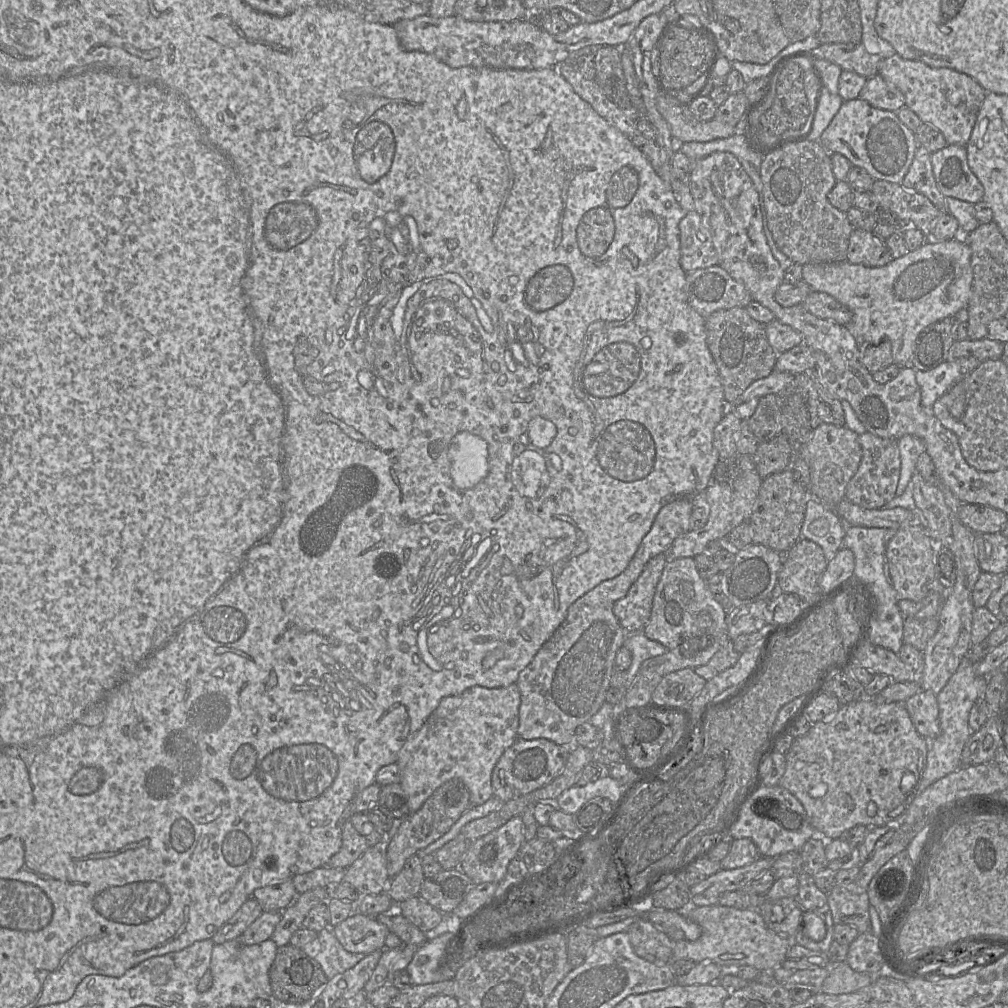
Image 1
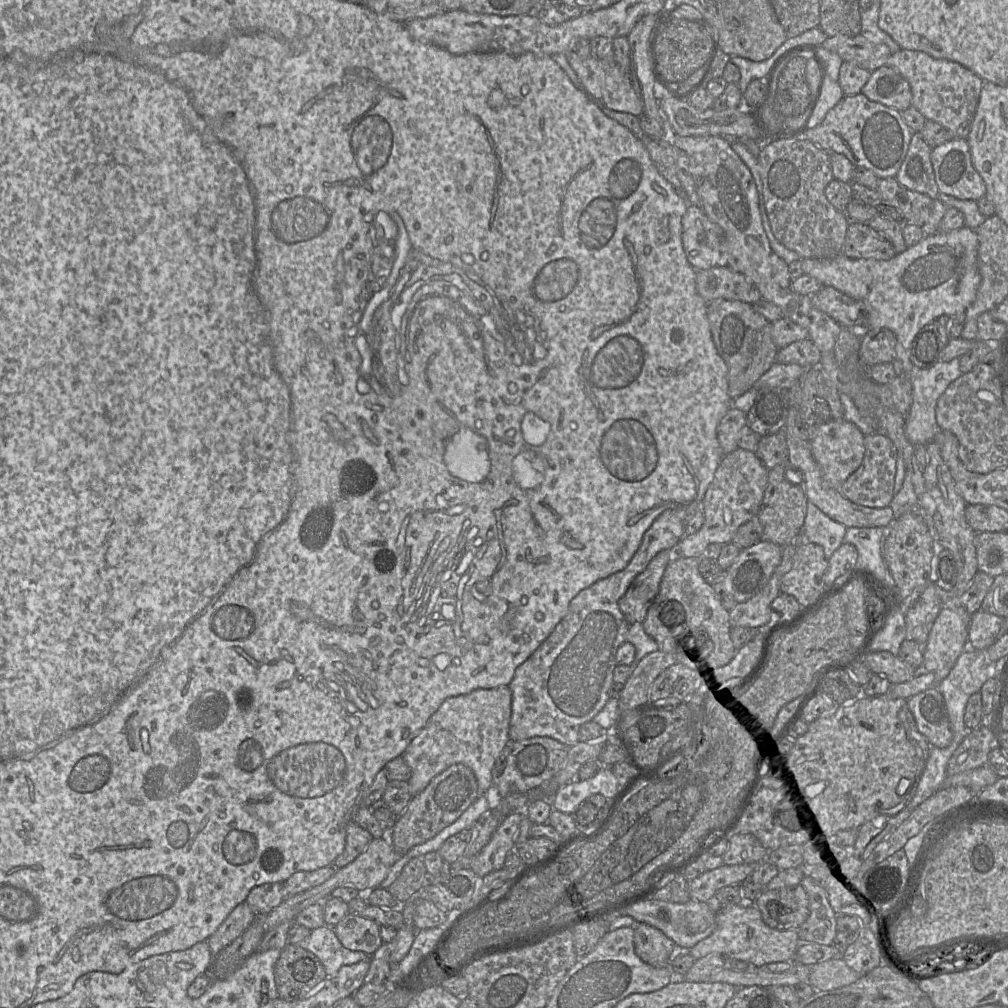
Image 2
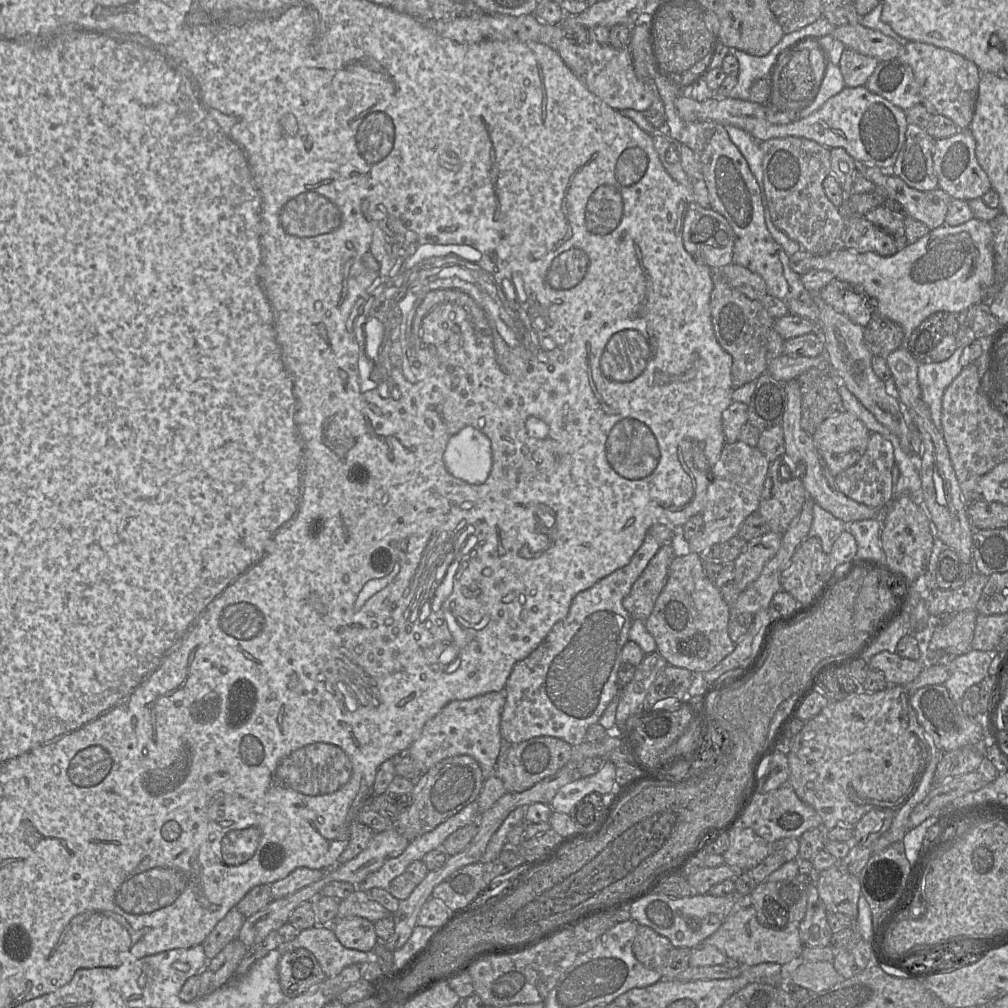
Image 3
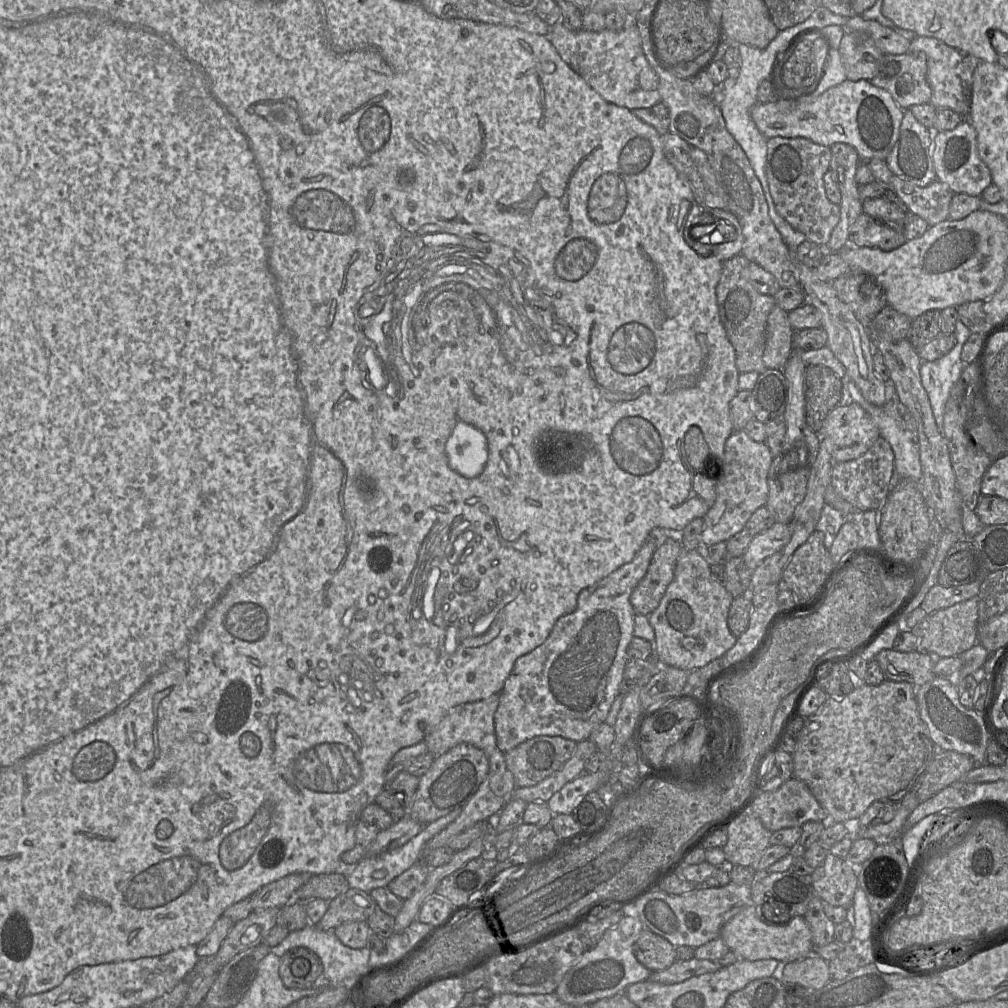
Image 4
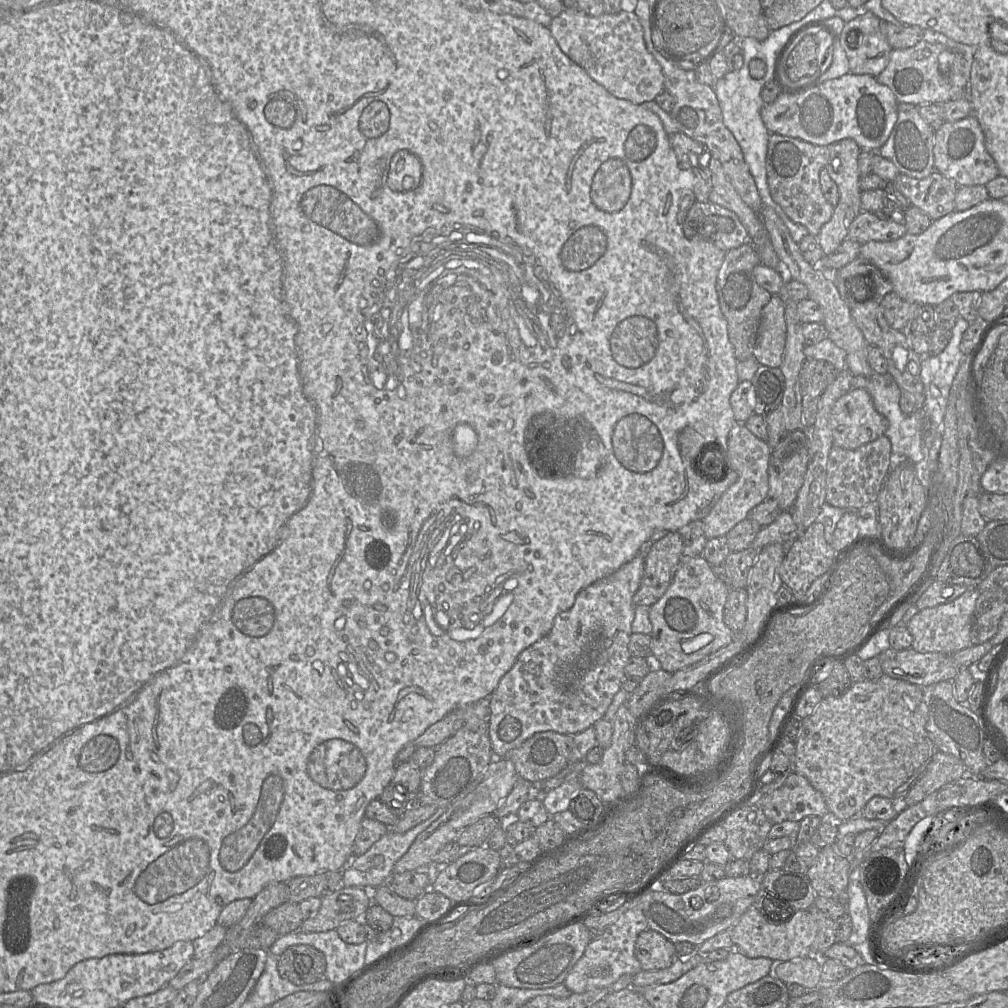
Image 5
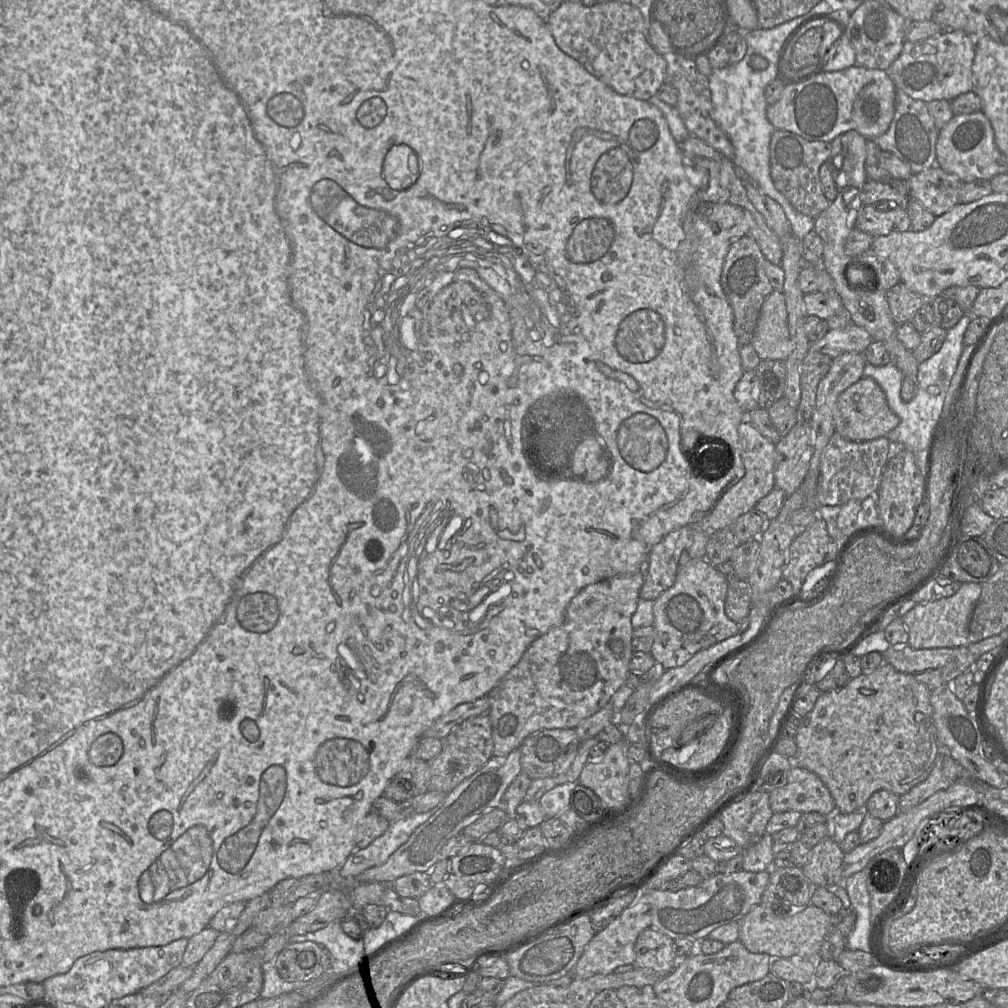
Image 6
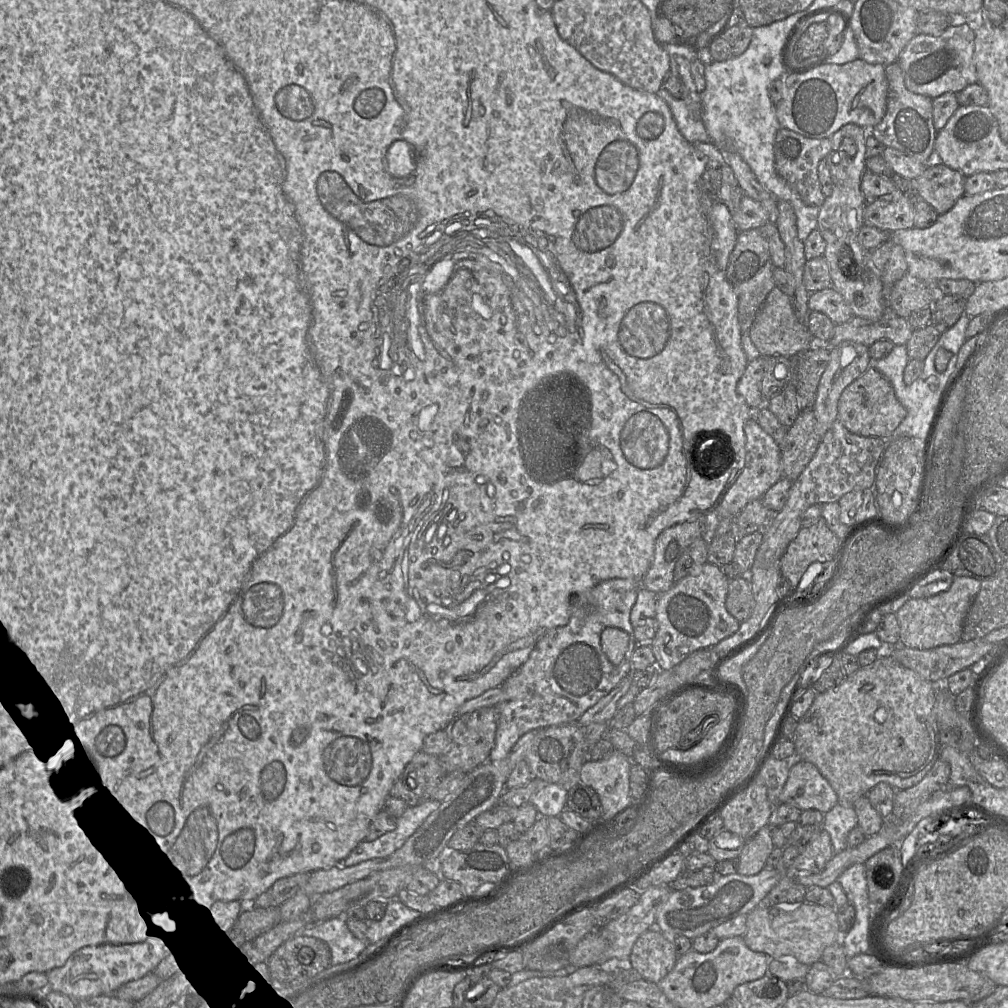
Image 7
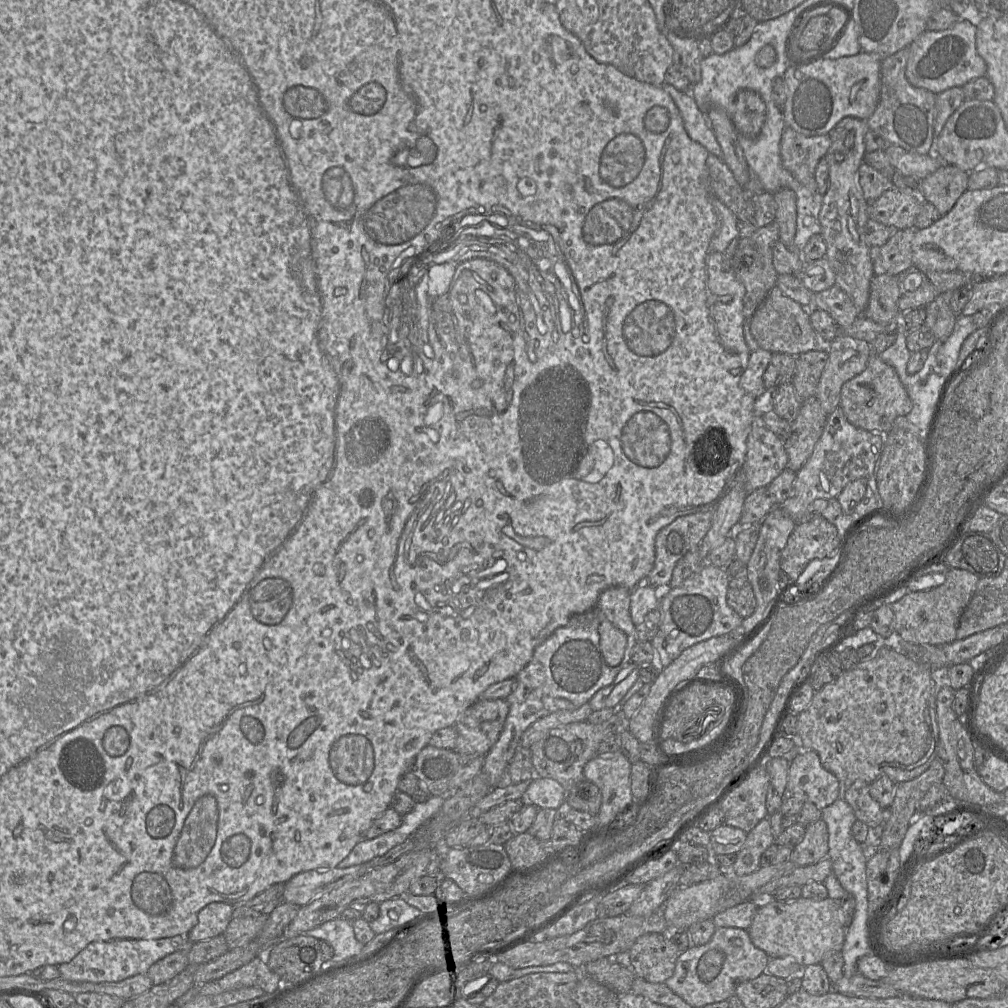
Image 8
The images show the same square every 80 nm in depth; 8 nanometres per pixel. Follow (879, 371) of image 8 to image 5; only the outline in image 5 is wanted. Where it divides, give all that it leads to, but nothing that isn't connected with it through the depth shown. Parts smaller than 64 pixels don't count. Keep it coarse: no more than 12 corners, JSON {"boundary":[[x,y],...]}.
{"boundary":[[856,388],[834,404],[834,445],[854,450],[885,435],[888,420]]}

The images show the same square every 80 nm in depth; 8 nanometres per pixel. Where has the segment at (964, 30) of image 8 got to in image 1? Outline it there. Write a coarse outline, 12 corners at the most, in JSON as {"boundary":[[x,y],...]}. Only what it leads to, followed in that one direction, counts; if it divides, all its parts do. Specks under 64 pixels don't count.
{"boundary":[[878,73],[858,98],[893,112],[905,106],[902,92]]}

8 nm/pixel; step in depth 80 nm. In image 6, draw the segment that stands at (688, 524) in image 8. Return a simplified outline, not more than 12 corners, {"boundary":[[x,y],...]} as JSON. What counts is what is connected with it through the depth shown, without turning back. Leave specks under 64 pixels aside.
{"boundary":[[692,527],[652,548],[639,594],[654,601],[674,584]]}

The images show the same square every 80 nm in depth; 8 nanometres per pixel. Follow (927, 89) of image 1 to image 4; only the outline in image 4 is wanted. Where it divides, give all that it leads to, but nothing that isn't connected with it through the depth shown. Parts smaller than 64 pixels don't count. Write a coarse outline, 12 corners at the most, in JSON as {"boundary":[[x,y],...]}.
{"boundary":[[927,36],[906,53],[925,53],[929,104],[967,118],[980,61]]}

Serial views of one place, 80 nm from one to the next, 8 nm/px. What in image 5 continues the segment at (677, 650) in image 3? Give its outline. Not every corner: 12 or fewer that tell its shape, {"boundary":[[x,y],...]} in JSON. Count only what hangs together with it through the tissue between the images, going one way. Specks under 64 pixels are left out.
{"boundary":[[682,557],[650,606],[650,671],[672,674],[733,642],[729,586]]}

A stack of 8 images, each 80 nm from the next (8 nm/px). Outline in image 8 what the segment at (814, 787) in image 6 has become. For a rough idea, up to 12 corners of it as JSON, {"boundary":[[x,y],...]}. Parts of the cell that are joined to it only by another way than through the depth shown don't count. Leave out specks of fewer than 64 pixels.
{"boundary":[[816,752],[790,762],[786,795],[821,811],[842,797]]}

